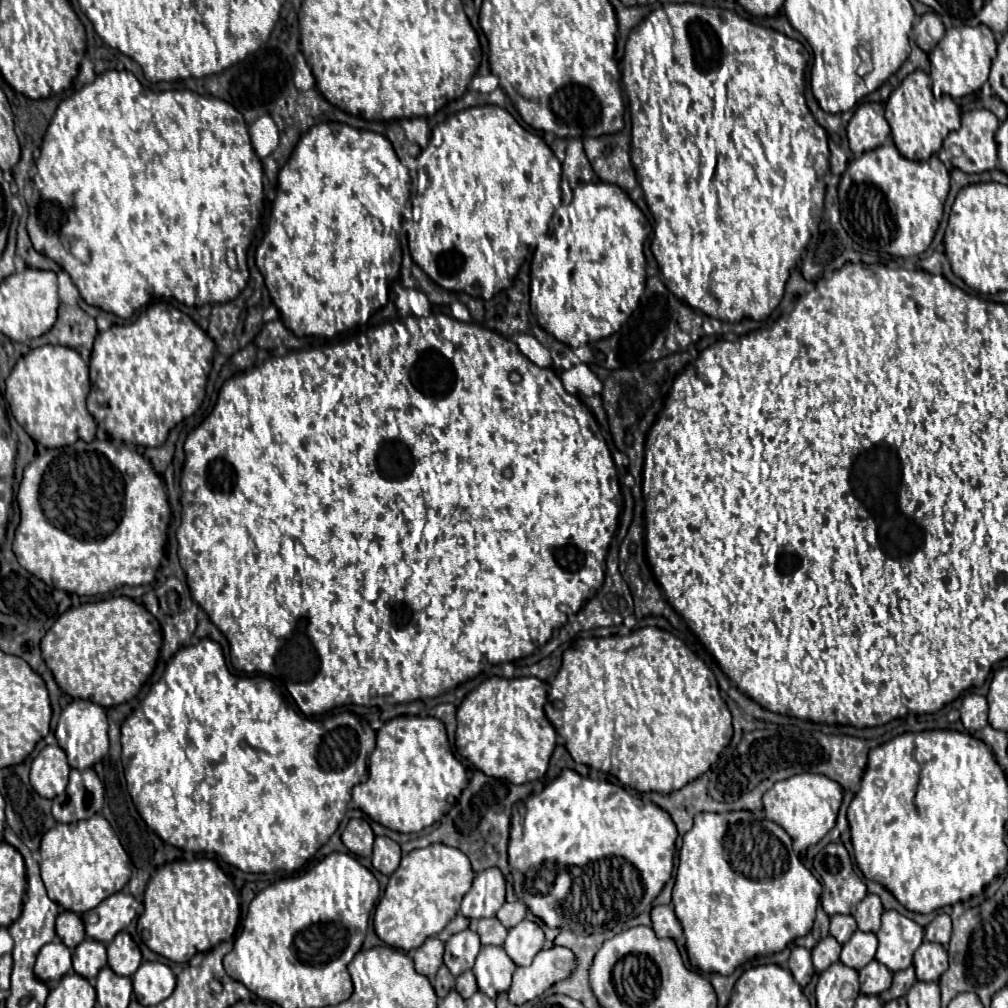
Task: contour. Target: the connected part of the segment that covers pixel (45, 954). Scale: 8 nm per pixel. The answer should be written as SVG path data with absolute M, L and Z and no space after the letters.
M50 942L50 944L46 944L40 950L36 966L34 966L34 974L42 982L60 980L70 970L72 970L72 956L70 956L70 950L62 942Z

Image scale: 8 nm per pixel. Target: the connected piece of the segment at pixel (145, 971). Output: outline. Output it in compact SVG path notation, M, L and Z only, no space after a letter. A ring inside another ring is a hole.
M142 962L140 970L132 976L132 986L136 1000L142 1006L154 1006L166 1000L176 986L176 976L166 964Z

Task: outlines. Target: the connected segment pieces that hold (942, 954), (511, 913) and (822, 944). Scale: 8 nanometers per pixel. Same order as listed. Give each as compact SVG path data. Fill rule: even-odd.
M924 940L914 954L914 968L918 980L938 982L944 970L948 970L948 954L940 944Z
M512 902L512 904L504 904L500 910L498 910L498 914L496 914L496 918L502 922L502 926L504 928L514 928L516 924L520 924L522 920L524 920L524 916L526 916L526 912L528 912L528 908L524 906L524 902Z
M832 936L822 938L812 950L814 968L818 972L824 972L830 964L834 964L840 958L840 950L842 950L842 946L836 942L836 938L832 938Z

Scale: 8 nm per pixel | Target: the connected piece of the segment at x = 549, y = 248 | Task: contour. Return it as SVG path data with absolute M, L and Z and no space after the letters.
M578 184L572 208L574 214L568 216L560 216L556 210L552 222L548 222L548 236L538 238L531 262L530 308L536 322L548 334L570 348L578 348L580 344L614 334L638 306L647 280L647 262L642 248L650 234L650 226L644 214L614 184Z

